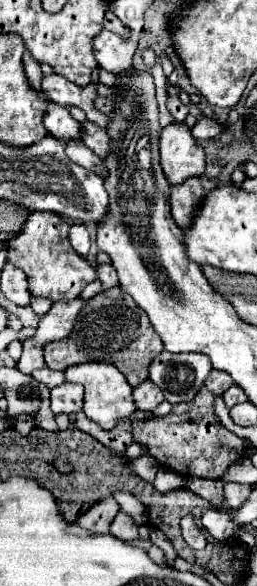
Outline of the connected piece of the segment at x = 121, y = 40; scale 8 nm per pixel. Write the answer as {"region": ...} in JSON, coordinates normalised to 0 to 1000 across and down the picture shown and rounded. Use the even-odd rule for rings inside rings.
{"region":[[[529,46],[514,49],[506,63],[475,63],[397,49],[366,63],[366,97],[381,111],[444,128],[506,128],[521,118],[514,97],[537,80],[537,67],[545,67],[545,49]]]}

